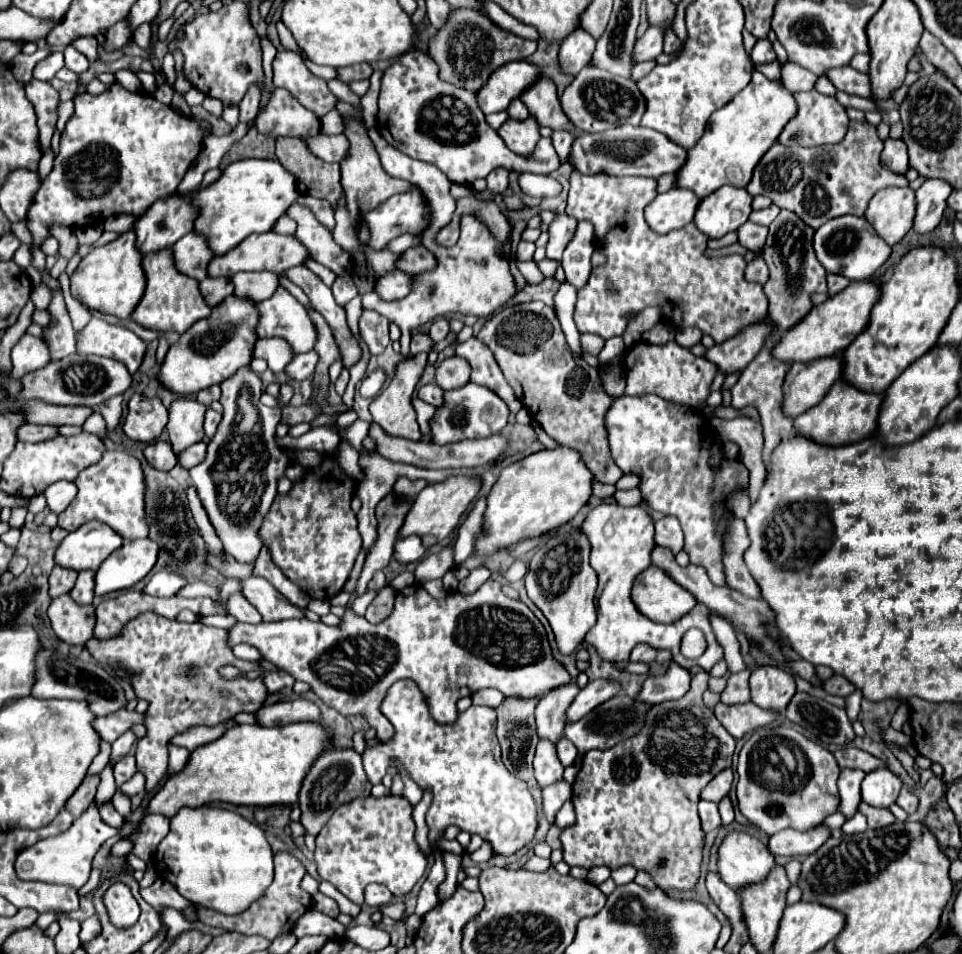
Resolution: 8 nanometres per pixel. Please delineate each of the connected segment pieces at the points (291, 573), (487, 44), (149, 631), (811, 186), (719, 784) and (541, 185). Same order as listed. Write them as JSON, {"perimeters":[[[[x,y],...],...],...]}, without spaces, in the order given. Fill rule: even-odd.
{"perimeters":[[[[327,455],[317,467],[305,471],[287,495],[277,495],[267,517],[263,517],[259,539],[269,549],[273,563],[311,599],[335,597],[343,589],[361,551],[357,517],[349,507],[353,495],[355,479]]],[[[453,9],[447,25],[439,29],[439,33],[429,43],[429,55],[437,61],[441,69],[441,79],[465,87],[473,93],[479,91],[479,87],[489,79],[489,75],[497,67],[509,61],[527,59],[529,55],[533,55],[535,49],[537,41],[527,41],[519,35],[503,31],[485,15],[471,9]]],[[[143,613],[135,621],[129,621],[119,637],[107,639],[107,641],[97,641],[97,639],[87,641],[85,647],[99,663],[107,665],[113,661],[121,661],[123,667],[131,673],[135,695],[149,703],[145,719],[143,719],[143,725],[147,727],[147,735],[137,741],[137,753],[135,753],[137,769],[143,771],[143,775],[147,779],[147,785],[145,785],[147,791],[151,791],[167,771],[167,743],[171,737],[175,737],[177,733],[183,733],[195,725],[217,725],[241,711],[255,711],[267,699],[267,687],[263,687],[263,677],[257,677],[251,681],[245,677],[235,679],[235,681],[223,681],[219,677],[217,669],[225,663],[239,667],[243,673],[251,671],[251,669],[277,669],[269,661],[237,659],[233,655],[233,651],[225,645],[225,637],[227,637],[225,629],[205,627],[201,623],[177,623],[177,621],[159,617],[155,613]]],[[[849,123],[845,139],[837,145],[821,147],[785,147],[775,143],[763,161],[755,167],[753,179],[747,185],[749,195],[765,195],[775,205],[797,213],[809,227],[819,229],[825,221],[839,215],[863,215],[869,199],[885,187],[909,187],[909,179],[891,173],[881,165],[883,141],[869,123]]],[[[725,769],[723,773],[719,773],[701,793],[701,799],[707,799],[707,801],[721,801],[729,789],[731,789],[731,783],[733,783],[733,773],[731,769]]],[[[521,173],[519,177],[519,185],[523,189],[523,193],[531,195],[531,197],[557,197],[561,193],[561,183],[557,179],[553,179],[551,175],[535,175],[535,173]]]]}

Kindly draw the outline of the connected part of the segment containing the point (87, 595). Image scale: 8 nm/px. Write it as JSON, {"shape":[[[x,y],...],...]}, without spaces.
{"shape":[[[81,571],[79,577],[77,577],[77,583],[75,587],[71,589],[71,597],[75,603],[79,605],[91,605],[93,603],[93,575],[95,571]]]}

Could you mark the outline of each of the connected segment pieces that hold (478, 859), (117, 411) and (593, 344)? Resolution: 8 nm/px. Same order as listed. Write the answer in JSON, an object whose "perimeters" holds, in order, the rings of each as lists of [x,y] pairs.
{"perimeters":[[[[485,841],[477,851],[473,851],[473,855],[471,855],[471,859],[475,861],[475,863],[487,863],[489,859],[493,857],[493,845],[489,843],[489,841]]],[[[115,397],[113,401],[107,401],[103,403],[103,407],[99,407],[99,413],[103,415],[109,431],[115,431],[121,421],[121,399],[123,397]]],[[[581,335],[581,349],[583,355],[599,355],[599,351],[603,349],[603,339],[595,335]]]]}

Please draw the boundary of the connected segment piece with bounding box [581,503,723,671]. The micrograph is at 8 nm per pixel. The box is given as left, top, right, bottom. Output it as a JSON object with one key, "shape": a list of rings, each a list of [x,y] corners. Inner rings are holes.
{"shape":[[[601,503],[587,515],[585,523],[581,525],[581,531],[589,537],[589,543],[591,543],[590,564],[598,574],[598,587],[595,595],[597,621],[593,625],[593,629],[589,629],[585,635],[585,641],[595,647],[597,655],[611,663],[623,663],[629,659],[629,653],[637,643],[647,643],[655,649],[669,649],[673,655],[673,661],[677,661],[685,669],[699,665],[701,669],[711,671],[711,667],[723,657],[723,649],[711,631],[711,625],[707,619],[709,611],[703,605],[697,603],[687,615],[681,617],[681,621],[675,621],[671,625],[661,625],[661,623],[653,623],[651,619],[641,615],[631,601],[633,581],[641,571],[645,571],[651,565],[649,553],[655,547],[653,519],[645,513],[645,509]],[[691,627],[701,629],[707,639],[707,651],[695,661],[689,661],[679,653],[681,637]]]}

